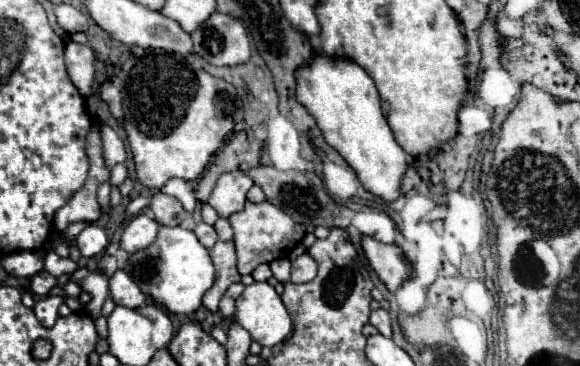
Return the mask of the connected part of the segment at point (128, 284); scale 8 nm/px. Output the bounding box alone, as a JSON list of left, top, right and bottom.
[110,269,146,309]

